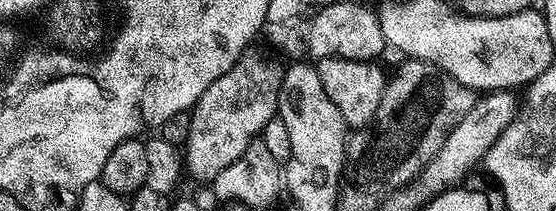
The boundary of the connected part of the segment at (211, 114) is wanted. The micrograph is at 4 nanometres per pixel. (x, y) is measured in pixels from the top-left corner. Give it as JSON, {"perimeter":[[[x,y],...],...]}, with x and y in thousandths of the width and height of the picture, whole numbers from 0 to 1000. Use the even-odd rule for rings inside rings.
{"perimeter":[[[460,232],[441,237],[439,261],[421,303],[421,322],[414,322],[406,360],[392,360],[392,379],[385,379],[385,398],[378,398],[371,436],[363,436],[363,455],[342,526],[345,559],[335,678],[335,787],[336,801],[340,787],[356,844],[379,853],[392,834],[392,815],[399,815],[399,796],[414,796],[414,777],[421,777],[421,758],[428,758],[428,739],[442,720],[446,687],[462,645],[473,640],[478,588],[486,588],[486,569],[498,555],[500,455],[507,417],[513,318],[504,313],[500,280],[487,275],[486,261]]]}

